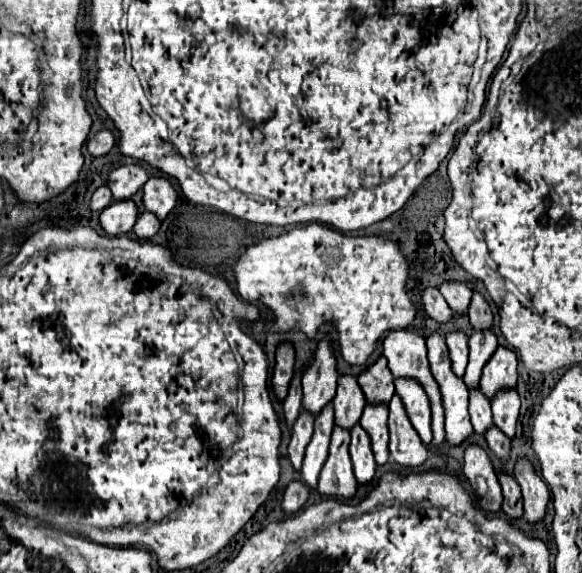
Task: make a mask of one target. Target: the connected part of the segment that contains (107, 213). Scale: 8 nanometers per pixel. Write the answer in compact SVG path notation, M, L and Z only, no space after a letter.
M119 200L119 202L113 202L111 206L107 206L101 212L99 220L101 220L101 228L105 234L119 236L119 234L131 232L137 218L139 218L137 204L133 200Z

